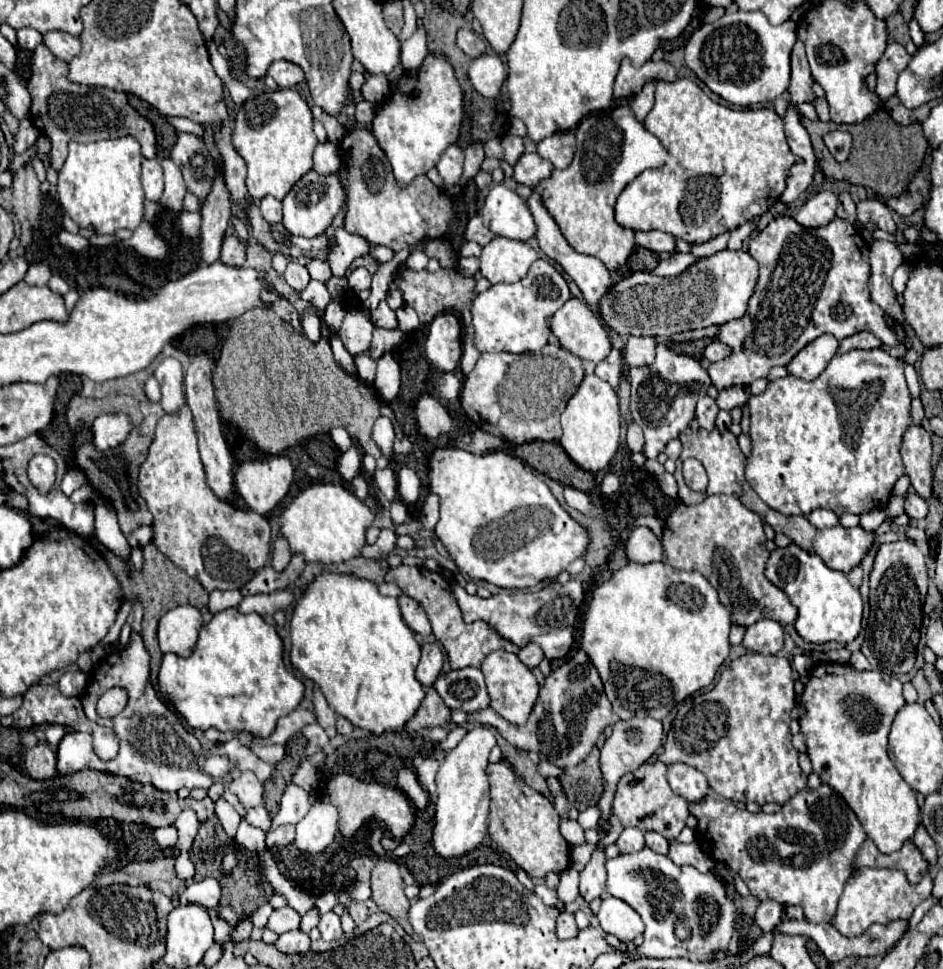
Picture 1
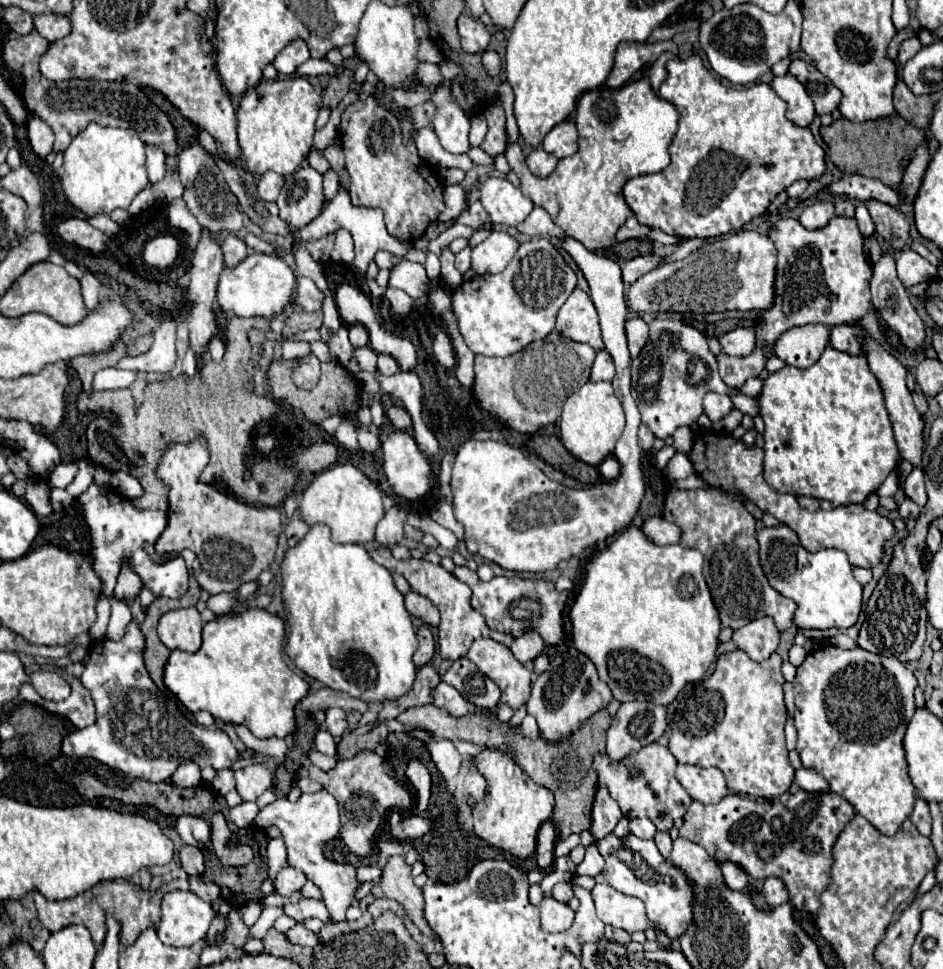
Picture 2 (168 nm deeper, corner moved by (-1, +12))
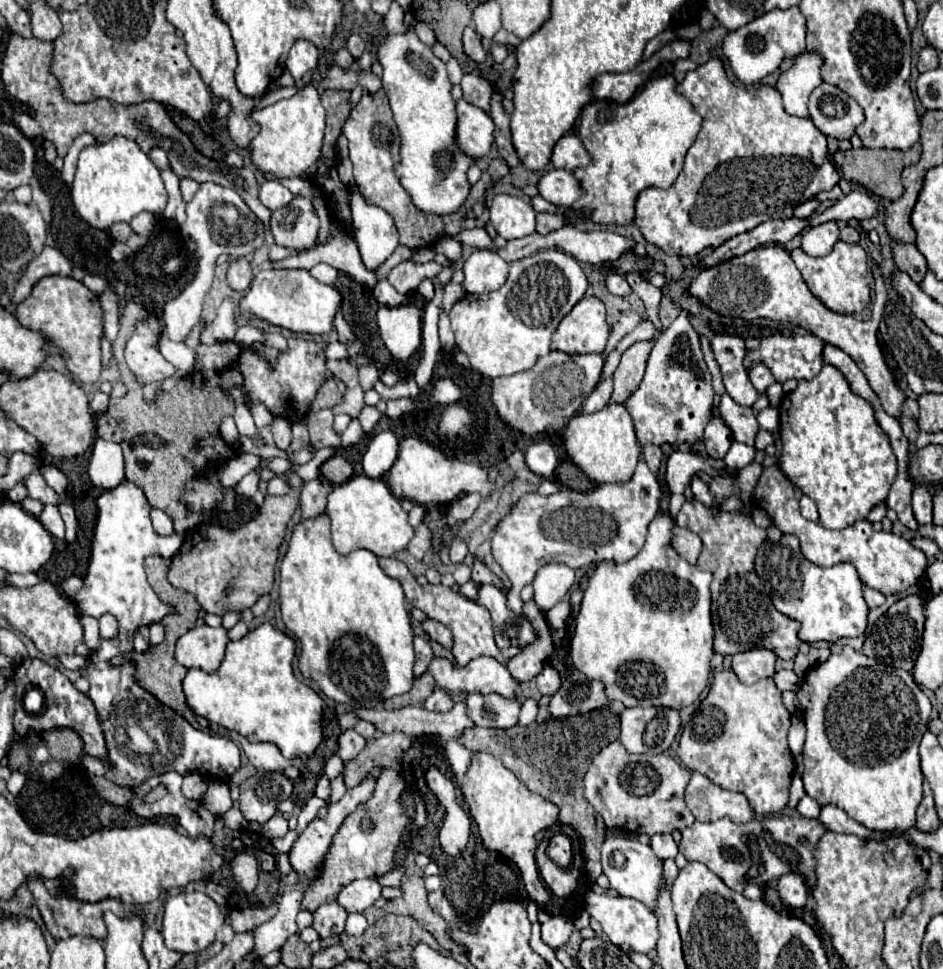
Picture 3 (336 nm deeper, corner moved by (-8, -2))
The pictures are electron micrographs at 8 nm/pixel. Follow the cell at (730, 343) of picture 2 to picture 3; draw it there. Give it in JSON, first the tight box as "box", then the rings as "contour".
{"box":[749,362,775,394],"contour":[[[761,362],[755,364],[755,366],[749,370],[749,378],[751,378],[751,382],[753,382],[753,386],[757,388],[759,394],[765,394],[765,390],[767,390],[771,384],[775,384],[773,374],[771,374],[771,372],[767,370],[767,366],[763,366]]]}

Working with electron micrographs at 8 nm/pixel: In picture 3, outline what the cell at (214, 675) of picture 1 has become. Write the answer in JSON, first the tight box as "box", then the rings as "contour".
{"box":[183,622,323,758],"contour":[[[269,622],[253,628],[241,640],[227,644],[227,654],[215,674],[207,674],[191,668],[183,680],[183,692],[187,698],[187,706],[199,716],[207,718],[213,724],[225,726],[229,730],[239,732],[249,742],[271,742],[275,744],[285,758],[311,756],[323,740],[323,700],[321,696],[307,684],[299,682],[293,674],[293,658],[295,658],[295,640],[287,634],[275,630]]]}

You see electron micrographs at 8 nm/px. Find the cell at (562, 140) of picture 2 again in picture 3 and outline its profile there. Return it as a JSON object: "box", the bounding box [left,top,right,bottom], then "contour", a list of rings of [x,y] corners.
{"box":[551,134,591,170],"contour":[[[565,134],[553,148],[553,158],[551,158],[555,168],[563,170],[575,170],[581,166],[587,166],[591,162],[589,152],[581,144],[577,134]]]}

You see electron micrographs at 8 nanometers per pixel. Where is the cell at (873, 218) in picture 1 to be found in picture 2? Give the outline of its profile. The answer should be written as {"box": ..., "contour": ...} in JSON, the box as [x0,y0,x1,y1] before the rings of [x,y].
{"box":[866,200,908,250],"contour":[[[868,200],[866,208],[870,210],[872,222],[876,224],[876,232],[890,244],[892,250],[898,250],[908,242],[908,222],[898,208],[878,200]]]}

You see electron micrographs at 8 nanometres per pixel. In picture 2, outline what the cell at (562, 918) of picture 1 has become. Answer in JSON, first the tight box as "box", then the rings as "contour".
{"box":[540,898,574,932],"contour":[[[544,898],[542,904],[540,904],[540,910],[542,910],[542,928],[546,932],[564,932],[572,926],[572,920],[574,920],[574,910],[564,904],[564,902],[558,902],[554,898]]]}

